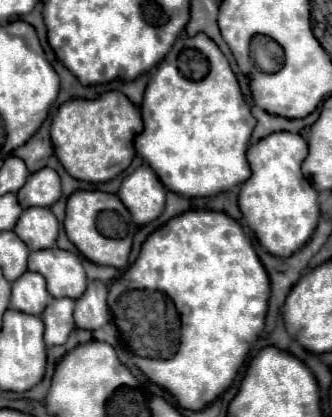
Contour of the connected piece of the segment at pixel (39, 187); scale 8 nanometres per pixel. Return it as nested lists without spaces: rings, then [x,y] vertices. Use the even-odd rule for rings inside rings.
[[[43,168],[31,174],[21,192],[17,192],[17,198],[21,208],[31,208],[31,206],[51,208],[61,198],[61,182],[57,172],[51,168]]]

